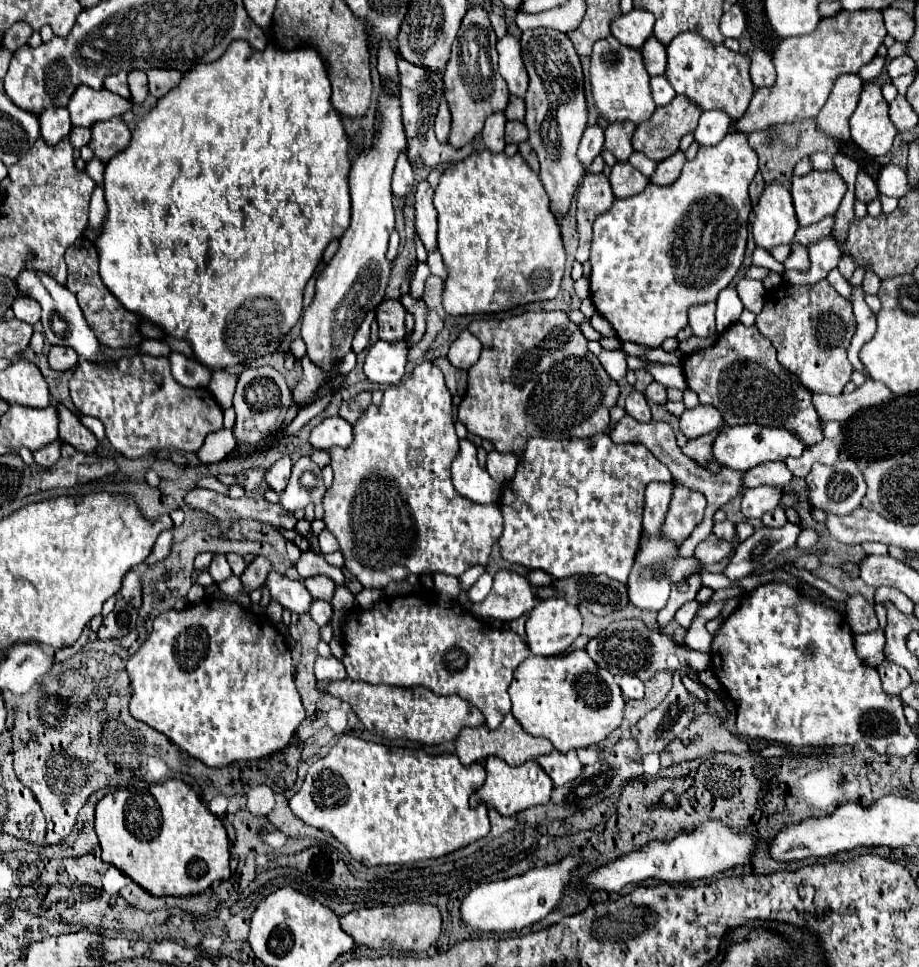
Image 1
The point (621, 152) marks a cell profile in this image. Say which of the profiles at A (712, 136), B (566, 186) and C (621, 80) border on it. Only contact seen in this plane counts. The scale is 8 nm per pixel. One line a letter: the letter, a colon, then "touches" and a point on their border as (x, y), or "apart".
A: apart
B: apart
C: touches (624, 119)

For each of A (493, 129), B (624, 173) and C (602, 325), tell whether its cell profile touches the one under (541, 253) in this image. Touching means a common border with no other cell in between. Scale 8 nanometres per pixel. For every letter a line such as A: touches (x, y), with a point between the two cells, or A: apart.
A: touches (493, 152)
B: apart
C: apart

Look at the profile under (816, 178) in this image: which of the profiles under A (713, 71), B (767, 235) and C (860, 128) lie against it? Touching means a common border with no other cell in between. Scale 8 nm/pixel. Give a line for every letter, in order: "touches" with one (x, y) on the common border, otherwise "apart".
A: apart
B: touches (793, 208)
C: apart

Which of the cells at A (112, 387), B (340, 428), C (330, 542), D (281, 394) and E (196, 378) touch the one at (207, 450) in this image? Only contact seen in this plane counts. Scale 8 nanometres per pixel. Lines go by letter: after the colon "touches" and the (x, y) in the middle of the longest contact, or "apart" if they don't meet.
A: touches (206, 436)
B: apart
C: apart
D: touches (235, 436)
E: apart

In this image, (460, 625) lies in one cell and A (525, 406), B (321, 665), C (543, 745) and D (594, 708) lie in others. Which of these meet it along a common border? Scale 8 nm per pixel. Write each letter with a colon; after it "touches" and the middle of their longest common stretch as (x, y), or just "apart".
A: apart
B: touches (344, 668)
C: touches (499, 725)
D: touches (511, 679)

